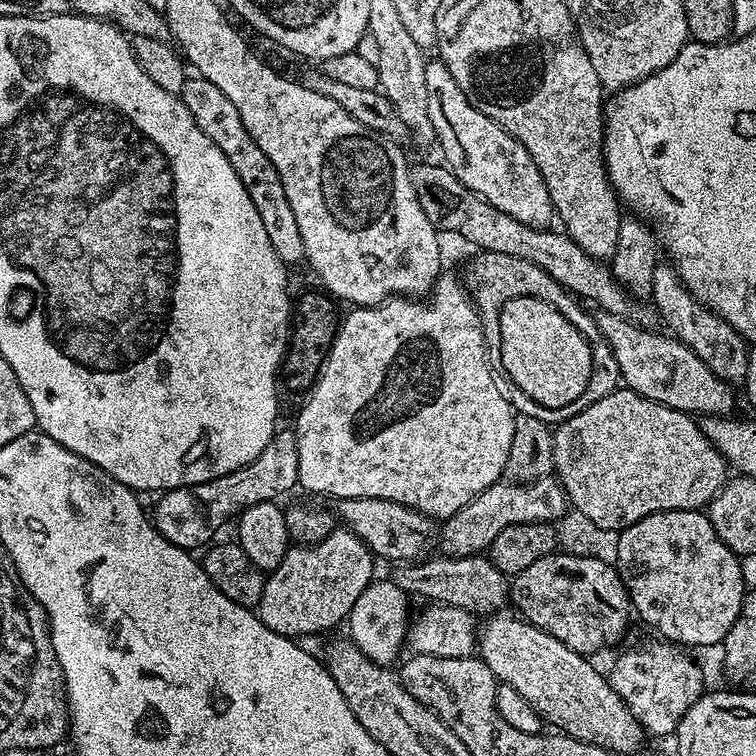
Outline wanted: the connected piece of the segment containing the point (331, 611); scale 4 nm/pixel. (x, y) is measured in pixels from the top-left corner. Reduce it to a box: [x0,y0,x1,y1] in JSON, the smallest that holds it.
[258,526,374,638]

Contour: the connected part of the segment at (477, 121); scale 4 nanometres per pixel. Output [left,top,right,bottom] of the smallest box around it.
[426,58,554,227]

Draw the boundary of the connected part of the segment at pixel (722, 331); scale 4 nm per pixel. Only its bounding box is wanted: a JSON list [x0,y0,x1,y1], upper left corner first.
[650,263,750,386]

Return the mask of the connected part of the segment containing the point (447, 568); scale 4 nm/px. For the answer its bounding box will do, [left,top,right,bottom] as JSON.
[394,555,510,614]

